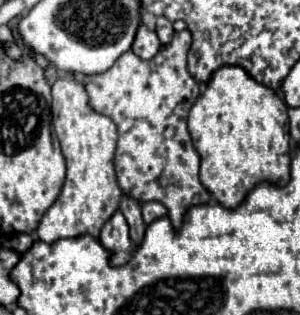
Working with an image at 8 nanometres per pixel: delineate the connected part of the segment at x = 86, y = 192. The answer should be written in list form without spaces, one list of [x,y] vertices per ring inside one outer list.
[[[60,76],[52,86],[52,126],[66,158],[66,182],[56,202],[44,214],[38,236],[44,242],[82,234],[98,238],[102,224],[118,210],[122,196],[114,174],[114,150],[118,140],[116,124],[90,108],[82,82]]]

